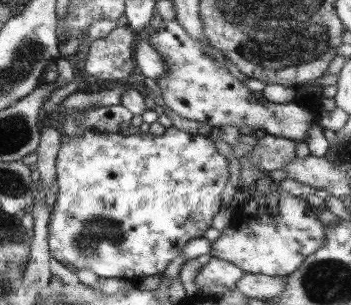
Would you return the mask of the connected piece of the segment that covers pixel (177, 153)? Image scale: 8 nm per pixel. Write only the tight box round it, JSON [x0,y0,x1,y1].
[47,127,229,284]

